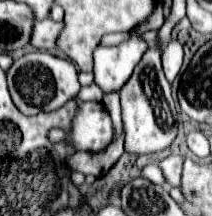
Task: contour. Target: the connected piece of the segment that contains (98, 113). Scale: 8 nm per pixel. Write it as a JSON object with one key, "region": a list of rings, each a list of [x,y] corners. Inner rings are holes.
{"region":[[[77,102],[77,104],[79,104],[79,114],[73,120],[71,132],[67,134],[61,130],[59,138],[53,142],[69,140],[77,150],[91,150],[91,152],[99,152],[99,150],[107,148],[113,138],[113,128],[111,128],[111,118],[109,118],[109,112],[105,110],[105,106],[99,102]]]}

